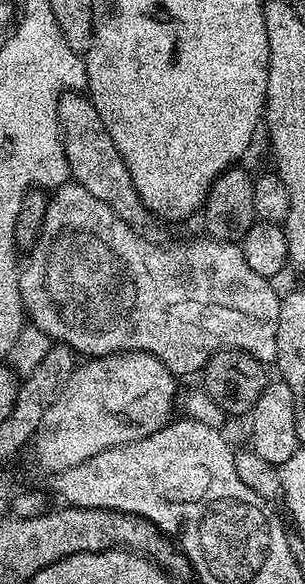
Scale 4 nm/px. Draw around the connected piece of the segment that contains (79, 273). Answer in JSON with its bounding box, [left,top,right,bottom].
[18,180,282,376]

